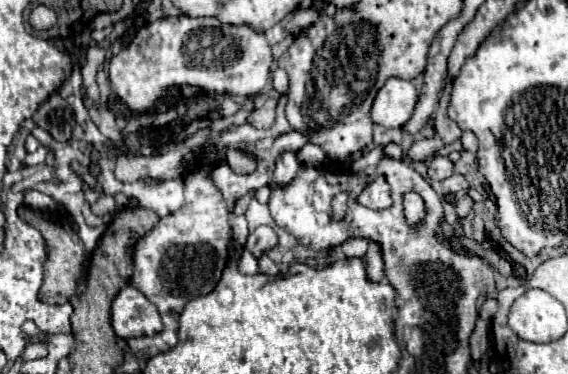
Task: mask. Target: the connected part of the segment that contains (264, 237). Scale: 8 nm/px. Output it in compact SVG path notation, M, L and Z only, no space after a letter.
M258 226L254 232L250 232L248 240L246 240L246 250L252 252L252 256L260 258L262 254L266 254L270 248L274 248L278 244L278 236L270 226Z

